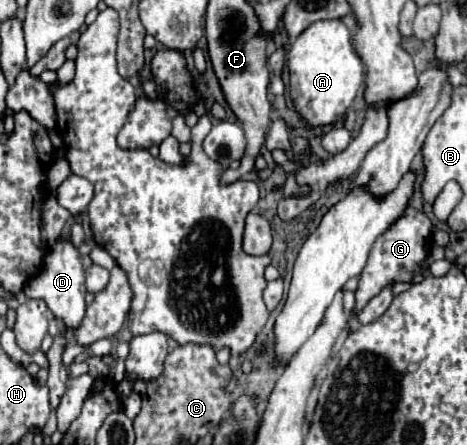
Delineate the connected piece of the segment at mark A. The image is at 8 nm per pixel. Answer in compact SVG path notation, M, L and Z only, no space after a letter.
M323 19L311 23L289 49L289 89L293 95L295 109L311 123L325 125L345 113L361 85L365 83L365 65L355 51L353 31L343 19Z

